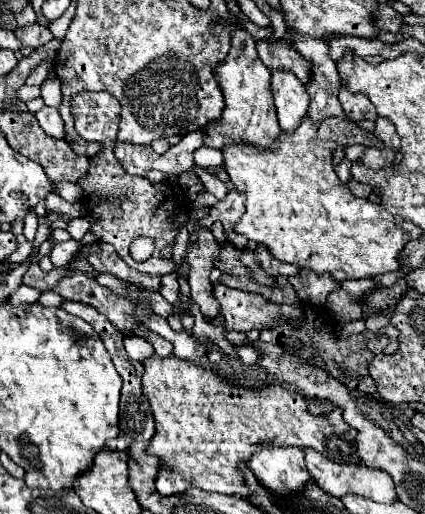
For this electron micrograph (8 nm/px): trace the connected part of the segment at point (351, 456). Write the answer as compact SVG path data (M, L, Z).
M157 352L143 360L143 394L151 404L151 412L155 418L155 436L149 442L147 452L161 458L163 466L159 468L159 476L155 478L157 492L163 496L171 496L177 492L185 492L189 484L195 484L207 492L235 494L235 496L251 496L251 492L243 486L243 476L237 472L237 464L241 460L249 460L249 456L261 444L279 444L279 446L311 446L325 454L331 460L339 462L361 462L355 446L357 430L343 422L341 408L333 408L329 414L311 414L305 398L299 392L289 392L281 386L267 384L263 388L245 388L241 384L229 382L221 372L203 368L199 364L177 358L175 354L161 358Z

